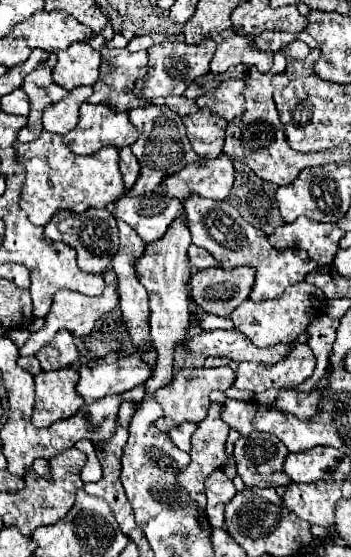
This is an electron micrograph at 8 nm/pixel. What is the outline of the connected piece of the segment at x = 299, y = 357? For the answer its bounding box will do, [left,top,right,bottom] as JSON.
[234,344,316,394]

